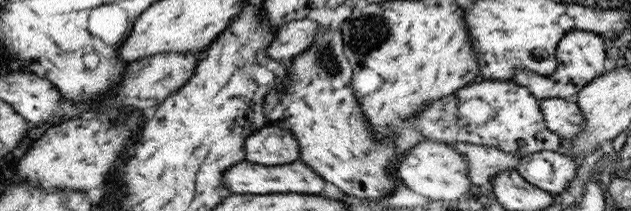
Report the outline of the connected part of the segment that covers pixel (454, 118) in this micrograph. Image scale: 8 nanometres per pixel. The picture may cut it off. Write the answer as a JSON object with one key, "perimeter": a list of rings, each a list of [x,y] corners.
{"perimeter":[[[472,80],[457,89],[455,93],[435,99],[433,103],[429,103],[420,115],[412,118],[409,122],[416,130],[420,130],[428,140],[441,143],[469,143],[471,145],[481,145],[493,147],[499,152],[512,154],[513,156],[527,156],[545,150],[557,152],[562,143],[562,138],[552,133],[545,126],[541,107],[539,107],[538,98],[536,98],[527,87],[519,85],[517,82],[511,81],[483,81]]]}

